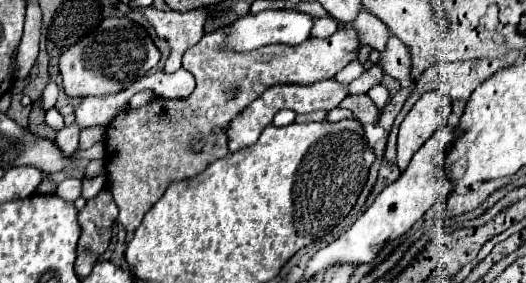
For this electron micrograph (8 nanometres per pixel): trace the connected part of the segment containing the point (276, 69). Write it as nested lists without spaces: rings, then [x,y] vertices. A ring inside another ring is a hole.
[[[217,29],[215,33],[207,33],[201,37],[201,41],[193,47],[189,47],[183,55],[183,69],[195,75],[197,87],[191,95],[183,99],[163,99],[155,97],[151,103],[141,107],[123,105],[113,121],[107,125],[105,131],[105,189],[111,191],[113,201],[119,209],[117,223],[121,223],[127,231],[135,231],[145,211],[151,209],[151,205],[165,193],[165,189],[173,181],[185,181],[199,175],[203,169],[207,169],[213,161],[225,157],[229,153],[227,149],[227,127],[229,123],[251,103],[255,101],[263,91],[267,91],[273,85],[313,85],[317,81],[333,79],[337,71],[341,71],[359,51],[359,43],[355,37],[355,31],[351,29],[339,29],[329,39],[315,39],[309,37],[301,45],[265,45],[255,51],[229,51],[223,49],[223,43],[227,39],[225,29]],[[237,87],[239,93],[231,95],[229,89]],[[195,141],[203,141],[201,151],[193,149]]]

